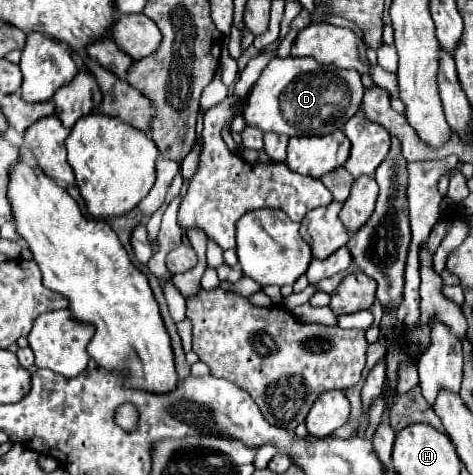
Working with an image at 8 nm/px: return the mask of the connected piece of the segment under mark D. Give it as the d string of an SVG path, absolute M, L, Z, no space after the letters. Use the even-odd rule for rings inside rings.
M312 57L272 59L252 91L248 93L242 117L248 127L276 135L328 135L340 129L360 107L364 85L356 71L320 65Z

